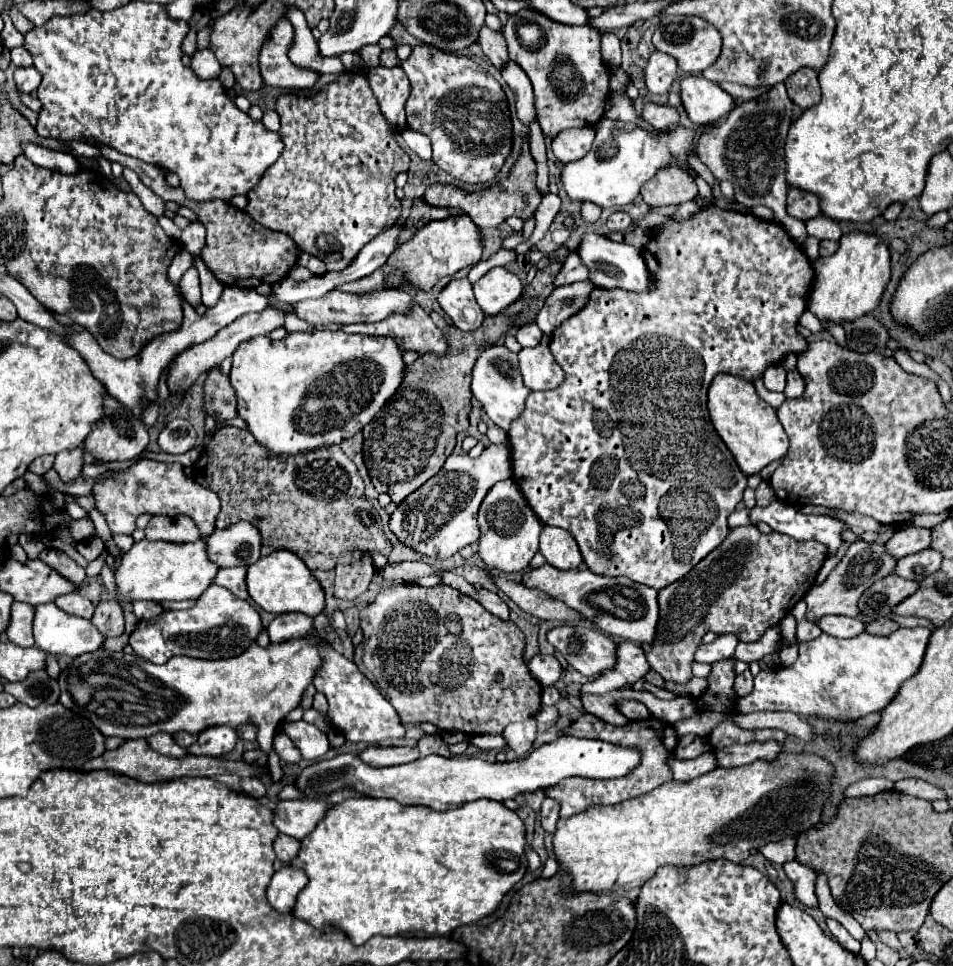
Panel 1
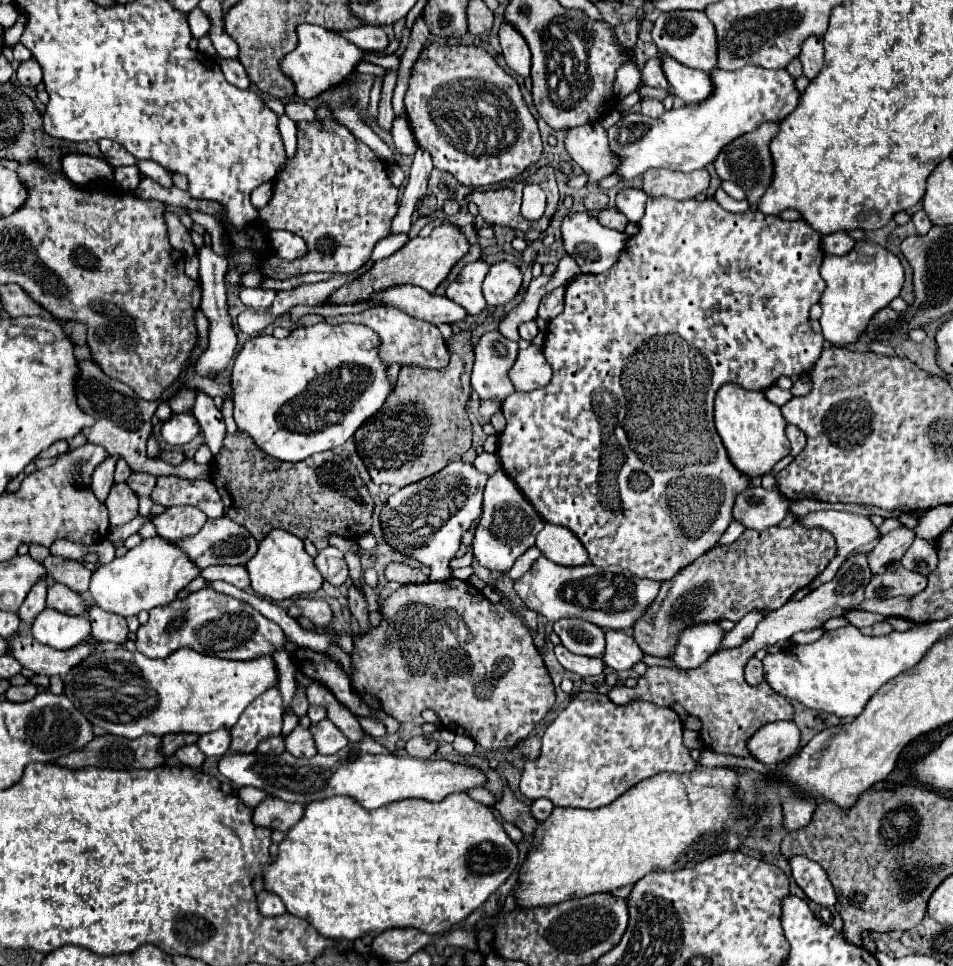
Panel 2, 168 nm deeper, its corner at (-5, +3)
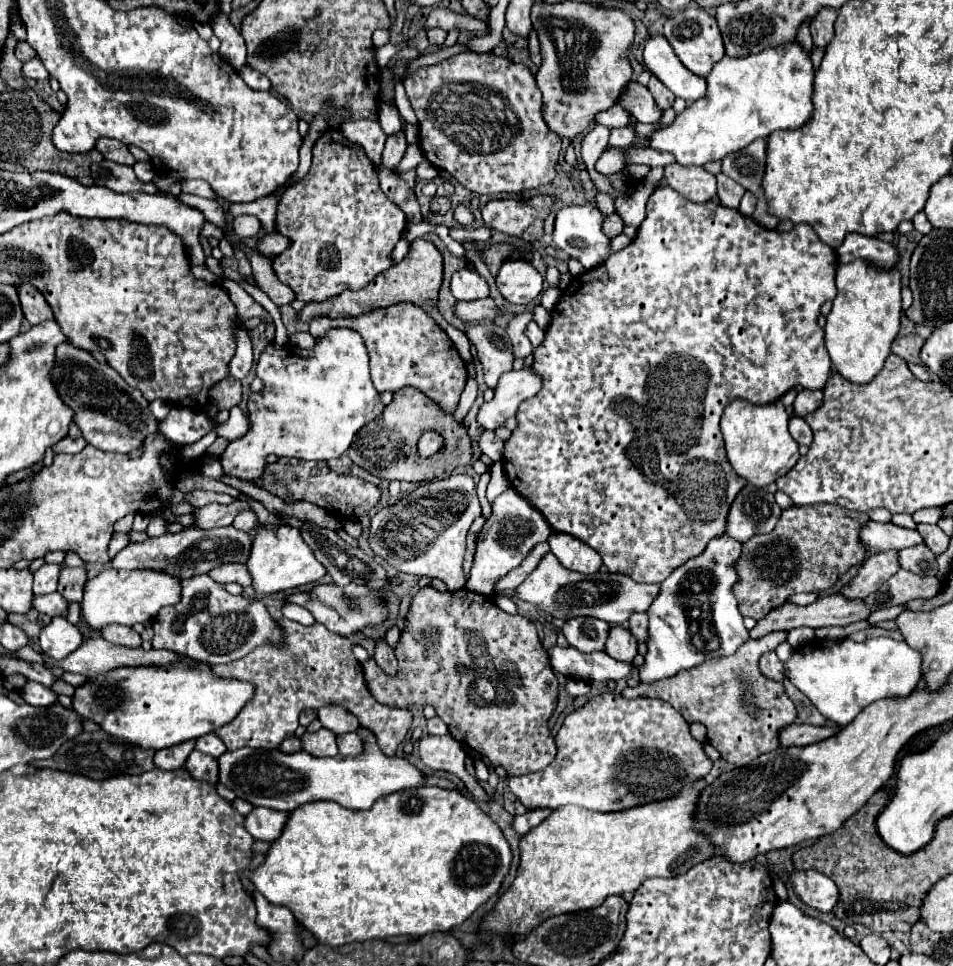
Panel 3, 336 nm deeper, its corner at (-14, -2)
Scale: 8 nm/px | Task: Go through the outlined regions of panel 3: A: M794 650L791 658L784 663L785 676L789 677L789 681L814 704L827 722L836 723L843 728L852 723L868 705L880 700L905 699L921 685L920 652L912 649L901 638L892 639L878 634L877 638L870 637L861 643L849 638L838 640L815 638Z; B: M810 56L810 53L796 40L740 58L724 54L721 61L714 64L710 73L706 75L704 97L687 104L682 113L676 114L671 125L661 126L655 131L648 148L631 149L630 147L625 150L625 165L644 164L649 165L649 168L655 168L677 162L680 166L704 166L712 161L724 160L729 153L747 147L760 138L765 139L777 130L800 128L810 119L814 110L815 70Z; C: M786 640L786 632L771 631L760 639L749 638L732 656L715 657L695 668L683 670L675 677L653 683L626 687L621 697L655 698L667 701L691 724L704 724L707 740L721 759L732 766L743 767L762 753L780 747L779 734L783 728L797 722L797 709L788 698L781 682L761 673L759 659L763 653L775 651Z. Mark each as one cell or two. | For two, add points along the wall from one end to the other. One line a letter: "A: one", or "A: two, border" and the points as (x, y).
A: one
B: two, border (648, 147), (656, 148), (660, 151), (669, 151), (676, 161)
C: one

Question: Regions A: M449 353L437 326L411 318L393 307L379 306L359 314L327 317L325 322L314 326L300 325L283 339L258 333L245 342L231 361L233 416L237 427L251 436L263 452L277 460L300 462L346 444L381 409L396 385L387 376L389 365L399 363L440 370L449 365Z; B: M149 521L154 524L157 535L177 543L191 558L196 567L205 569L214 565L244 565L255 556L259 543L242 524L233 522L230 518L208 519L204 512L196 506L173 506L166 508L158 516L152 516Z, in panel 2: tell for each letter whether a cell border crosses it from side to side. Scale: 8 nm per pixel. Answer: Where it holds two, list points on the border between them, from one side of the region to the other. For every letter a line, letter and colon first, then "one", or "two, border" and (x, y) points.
A: two, border (325, 321), (332, 324), (351, 322), (370, 327), (379, 338), (378, 356), (388, 365)
B: two, border (207, 518), (193, 535), (175, 542)

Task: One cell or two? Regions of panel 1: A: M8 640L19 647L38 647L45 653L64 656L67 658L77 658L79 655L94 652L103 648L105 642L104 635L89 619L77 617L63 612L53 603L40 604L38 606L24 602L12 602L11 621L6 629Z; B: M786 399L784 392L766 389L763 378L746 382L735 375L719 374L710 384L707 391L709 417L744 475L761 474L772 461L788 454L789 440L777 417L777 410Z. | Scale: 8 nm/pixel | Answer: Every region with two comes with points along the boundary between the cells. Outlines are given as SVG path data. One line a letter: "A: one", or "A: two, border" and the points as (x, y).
A: two, border (35, 606), (32, 622), (32, 635), (35, 645)
B: two, border (753, 382), (755, 392), (773, 408), (777, 409)

